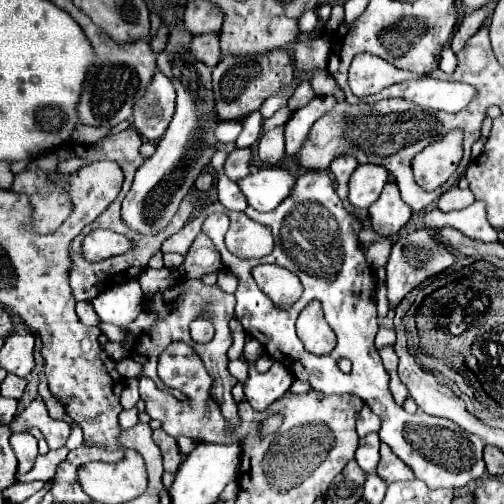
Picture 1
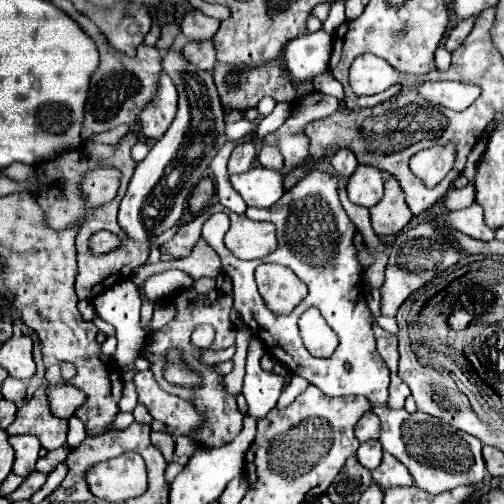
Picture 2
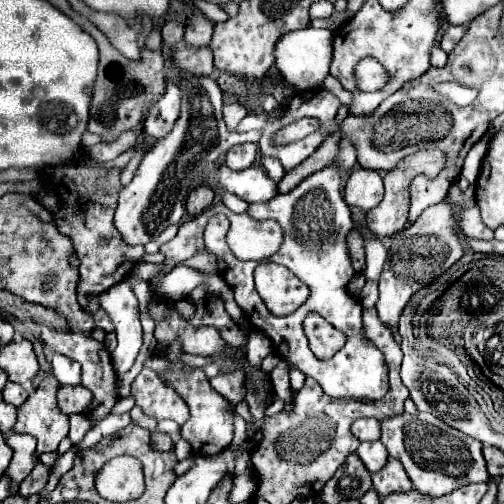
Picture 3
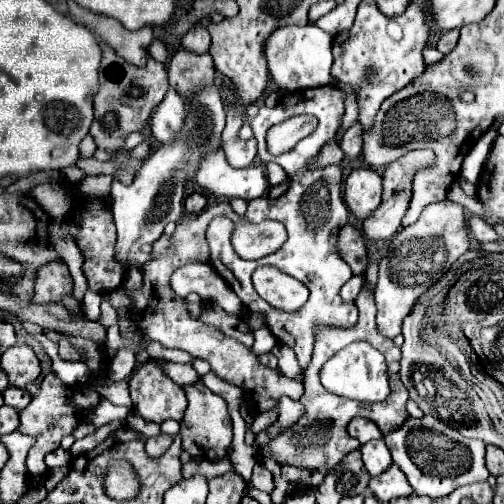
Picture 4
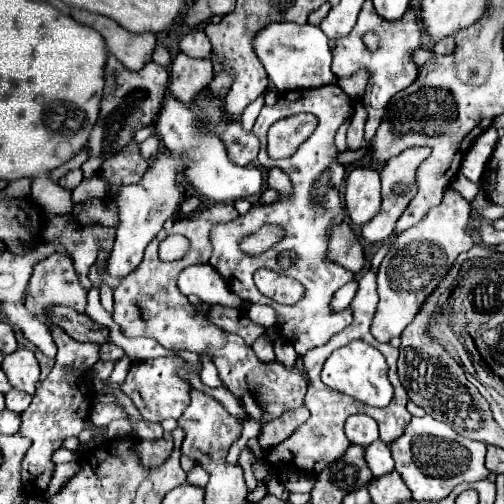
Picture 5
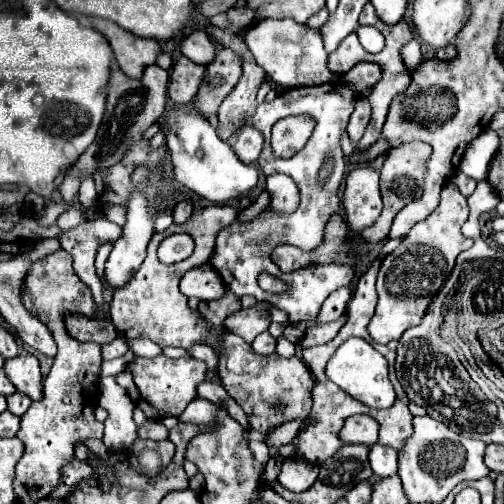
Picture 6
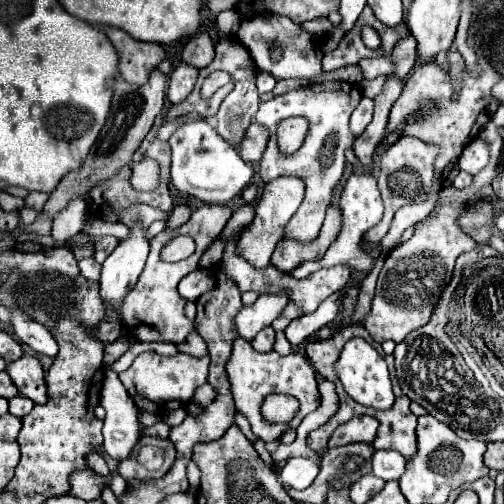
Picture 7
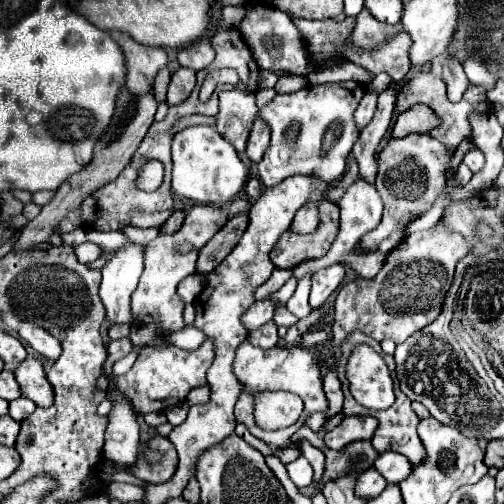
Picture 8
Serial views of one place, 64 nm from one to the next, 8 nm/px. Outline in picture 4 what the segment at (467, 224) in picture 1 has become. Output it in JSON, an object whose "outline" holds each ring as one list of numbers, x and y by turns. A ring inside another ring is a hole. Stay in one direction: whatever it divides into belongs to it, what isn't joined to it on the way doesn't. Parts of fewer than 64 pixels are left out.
{"outline":[[472,214,470,220,468,220,468,230,470,230,470,236,478,242,496,242,498,240,498,234,494,232,494,228,490,224,486,224,480,216]]}

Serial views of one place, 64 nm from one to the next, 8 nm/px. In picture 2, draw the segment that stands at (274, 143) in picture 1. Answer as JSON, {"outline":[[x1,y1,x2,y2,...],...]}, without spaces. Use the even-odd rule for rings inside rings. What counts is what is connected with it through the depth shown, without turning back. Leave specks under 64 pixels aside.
{"outline":[[264,144,260,154,258,154,258,160,264,168,270,168,270,170,282,170,284,168,284,158,280,156,280,150,276,148,276,144]]}

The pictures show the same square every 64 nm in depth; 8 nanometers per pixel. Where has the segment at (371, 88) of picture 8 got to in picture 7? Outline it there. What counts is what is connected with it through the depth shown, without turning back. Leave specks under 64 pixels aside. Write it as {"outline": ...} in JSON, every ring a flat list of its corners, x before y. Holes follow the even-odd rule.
{"outline":[[380,76,380,78,376,78,376,80,362,80,362,82,360,82,362,94,368,96,368,98,374,98,374,96,382,90,384,80,386,80,386,76]]}

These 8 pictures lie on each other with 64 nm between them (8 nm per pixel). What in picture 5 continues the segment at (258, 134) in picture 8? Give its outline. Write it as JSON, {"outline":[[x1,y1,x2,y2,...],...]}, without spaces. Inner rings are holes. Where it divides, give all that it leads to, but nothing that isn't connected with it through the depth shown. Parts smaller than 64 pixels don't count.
{"outline":[[228,122,222,134,226,152,238,166,248,166,258,156,258,138,252,132,244,132,240,122]]}

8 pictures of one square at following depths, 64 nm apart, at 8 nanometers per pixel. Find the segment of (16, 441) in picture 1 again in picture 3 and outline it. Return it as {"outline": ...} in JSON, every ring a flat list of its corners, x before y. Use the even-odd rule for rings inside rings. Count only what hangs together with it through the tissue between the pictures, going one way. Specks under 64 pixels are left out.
{"outline":[[6,434,6,444,14,450,14,456,12,456,12,462,6,470,6,474,12,478,12,492,16,492,18,484,34,468,36,438,30,434]]}

